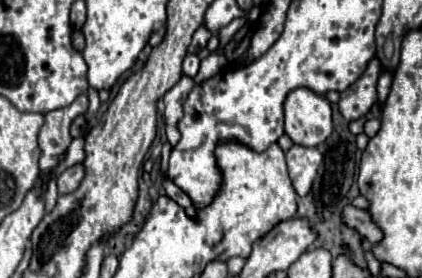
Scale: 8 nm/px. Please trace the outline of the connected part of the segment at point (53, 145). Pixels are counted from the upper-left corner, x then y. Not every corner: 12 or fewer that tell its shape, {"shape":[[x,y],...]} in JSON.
{"shape":[[88,97],[44,115],[38,135],[40,173],[64,159],[72,141],[70,123],[84,115]]}

